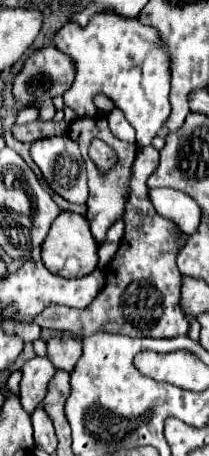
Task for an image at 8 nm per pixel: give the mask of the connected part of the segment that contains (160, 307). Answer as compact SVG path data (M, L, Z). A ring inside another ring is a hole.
M148 145L138 149L134 177L130 185L130 197L126 201L124 223L126 231L120 241L120 249L106 267L106 285L96 299L84 309L72 309L64 305L48 305L34 321L40 327L72 333L76 337L88 337L96 331L120 333L130 337L156 337L170 339L186 335L190 319L180 307L180 271L176 269L178 245L174 241L174 223L160 217L148 199L146 179L158 169L160 153ZM154 287L154 289L138 289Z

